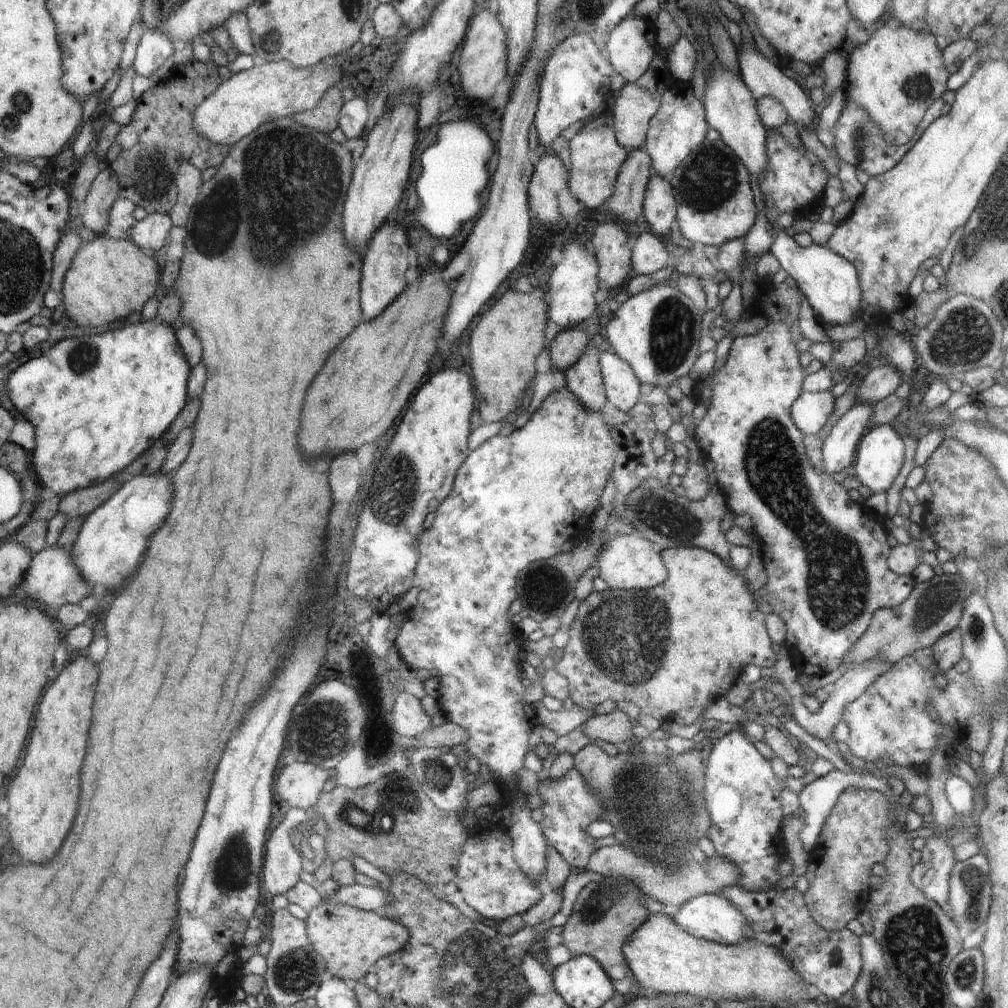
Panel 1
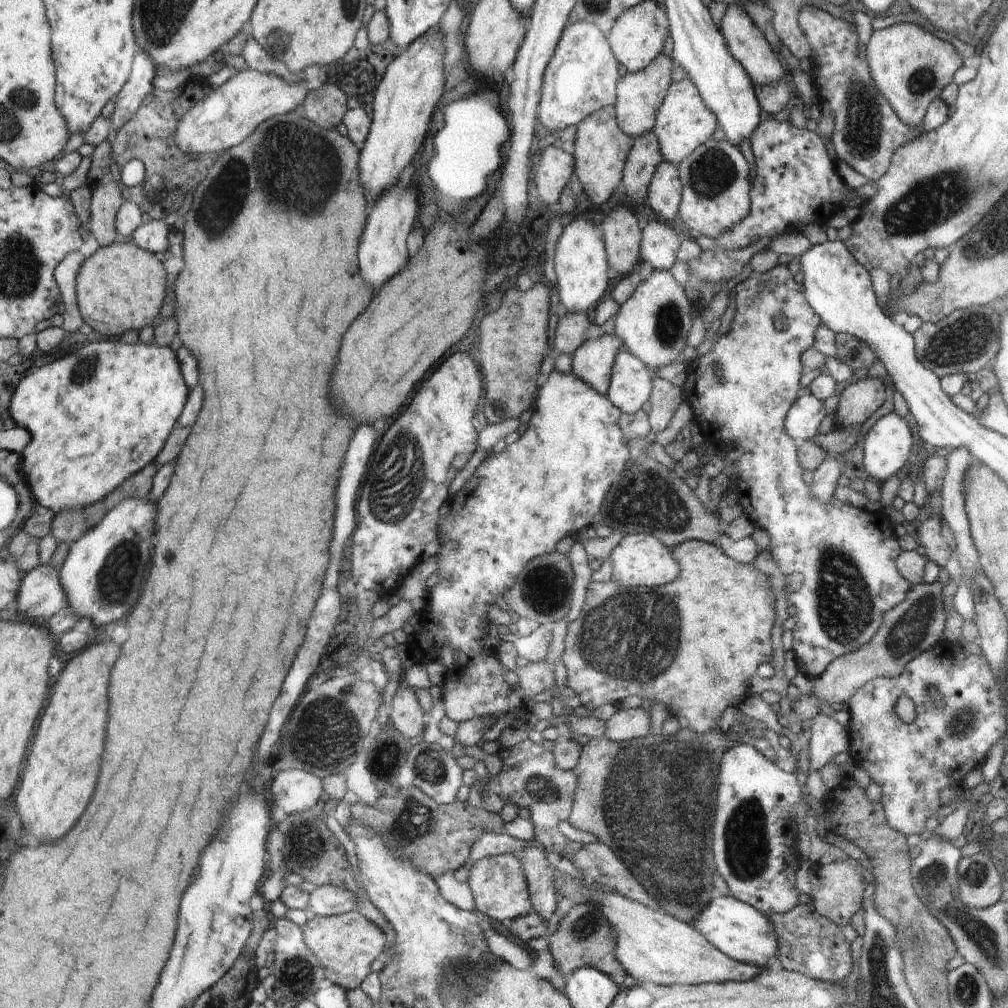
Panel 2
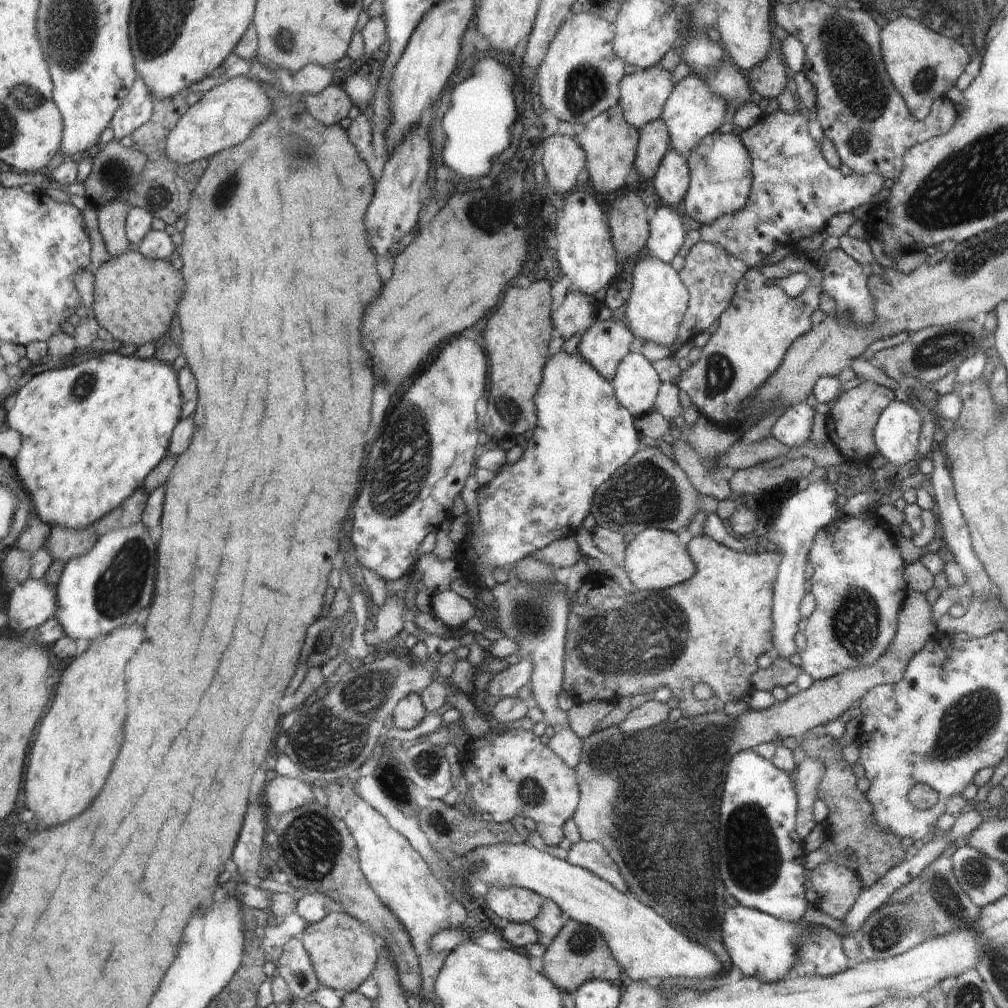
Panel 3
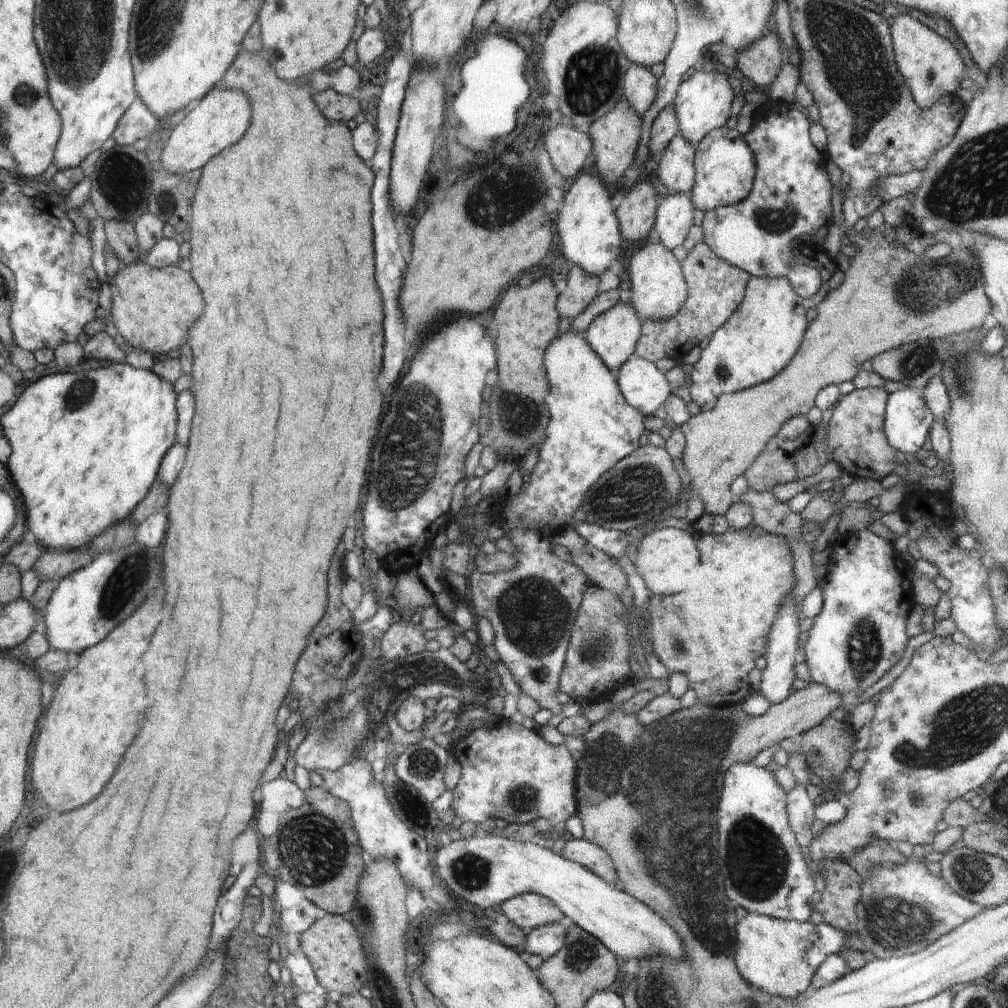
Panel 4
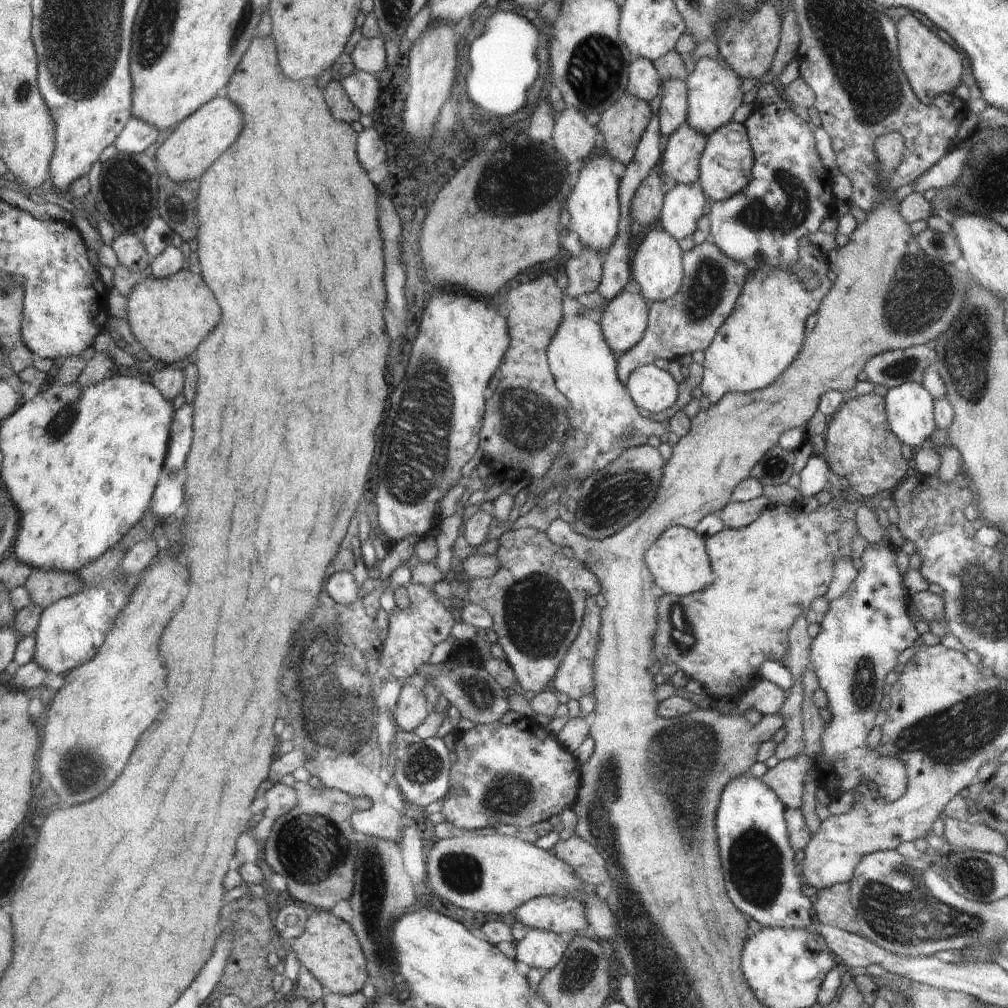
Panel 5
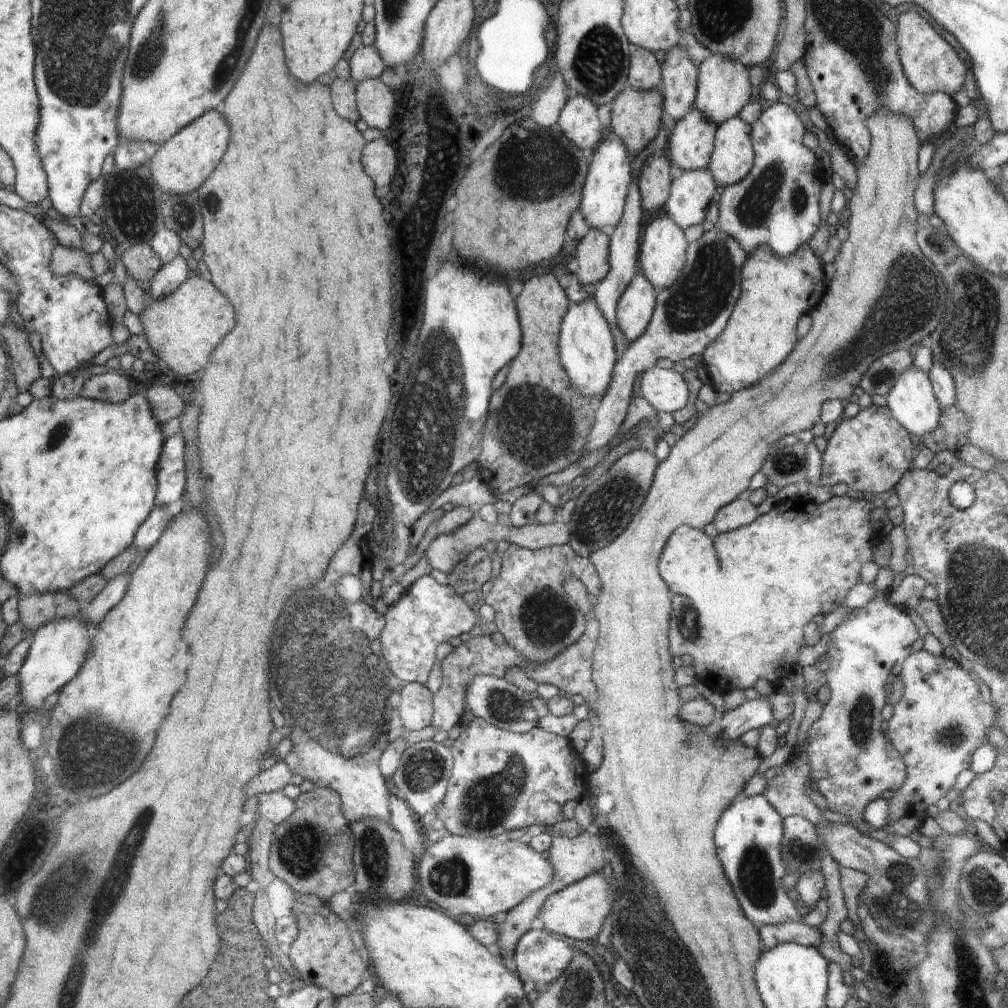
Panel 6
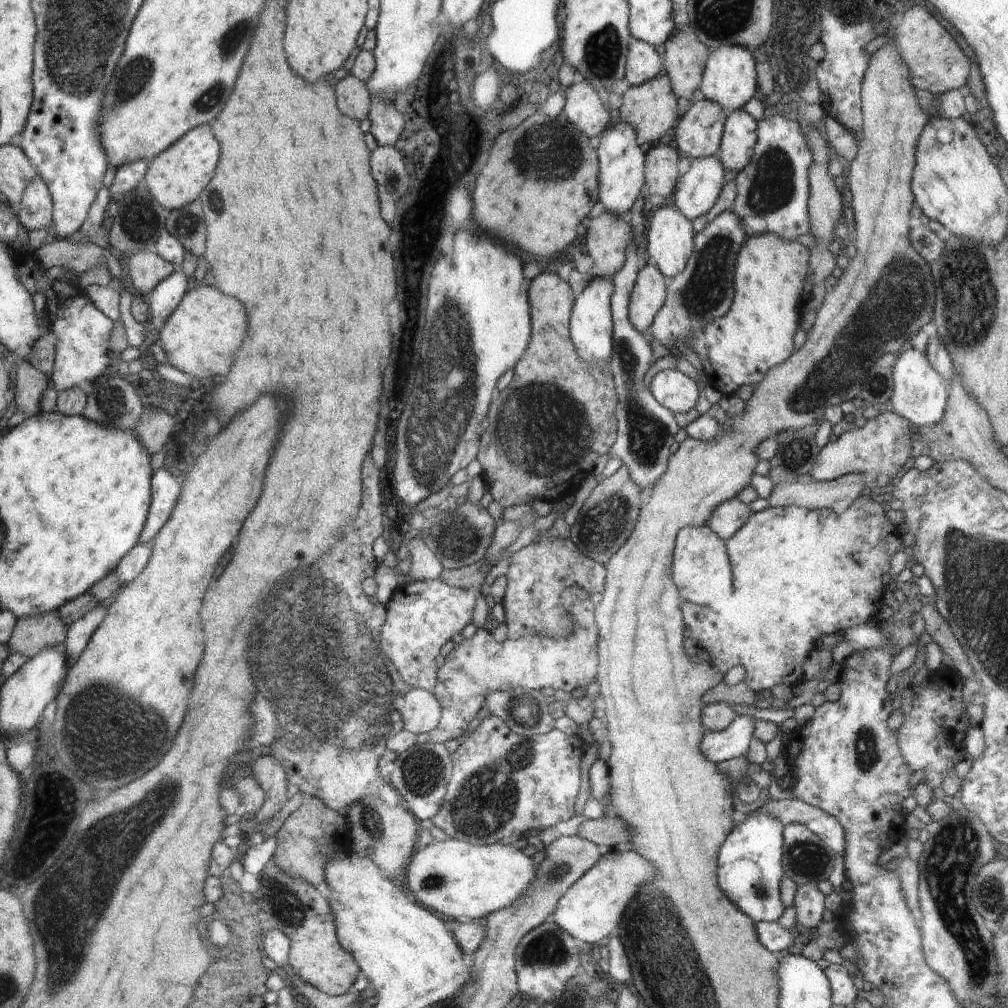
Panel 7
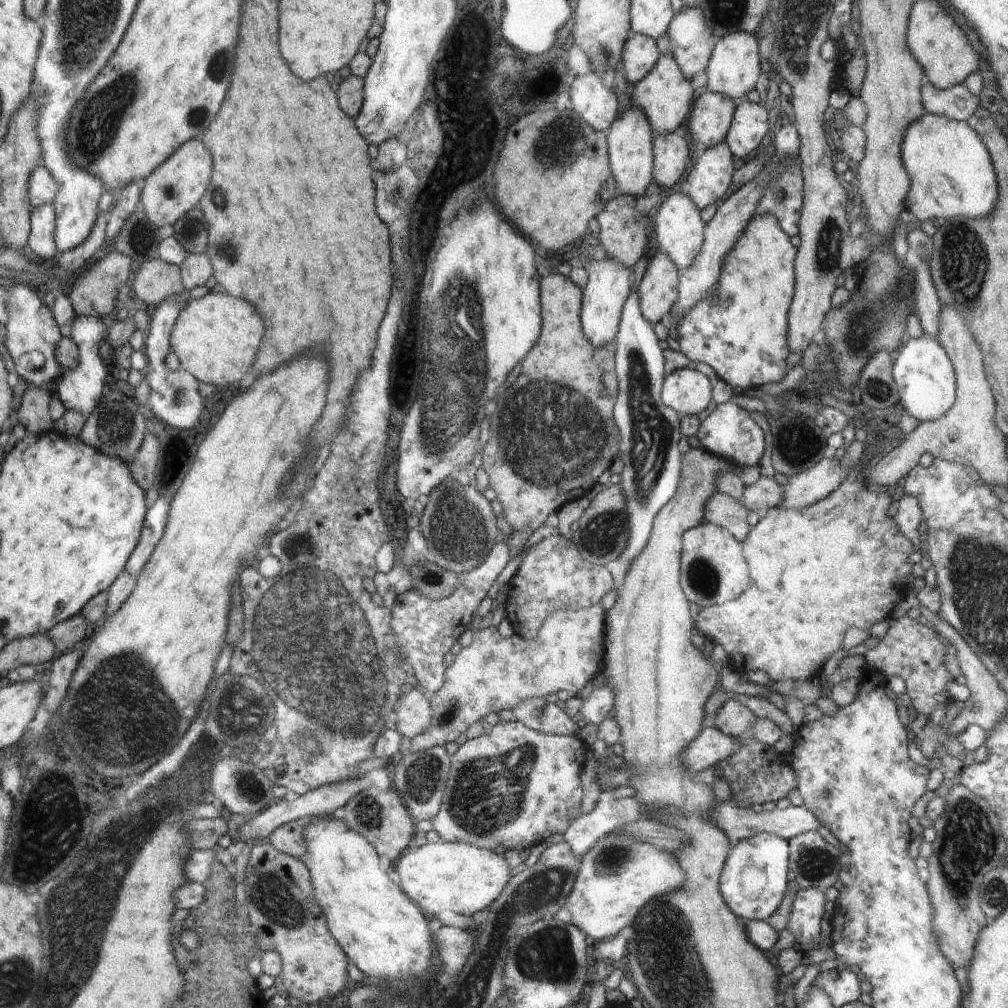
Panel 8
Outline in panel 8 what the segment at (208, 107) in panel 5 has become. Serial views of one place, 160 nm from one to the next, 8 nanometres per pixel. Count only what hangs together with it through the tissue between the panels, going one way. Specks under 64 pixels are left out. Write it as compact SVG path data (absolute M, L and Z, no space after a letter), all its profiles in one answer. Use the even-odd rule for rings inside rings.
M198 140L186 142L145 178L139 208L143 209L156 226L174 226L180 217L190 212L190 208L196 208L196 204L204 196L210 182L210 172L212 156L206 146Z

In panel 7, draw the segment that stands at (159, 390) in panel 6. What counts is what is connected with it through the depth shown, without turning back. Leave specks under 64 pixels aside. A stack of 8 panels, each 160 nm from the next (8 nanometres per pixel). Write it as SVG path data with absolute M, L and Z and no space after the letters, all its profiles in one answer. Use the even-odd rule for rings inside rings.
M154 407L154 410L144 409L141 414L138 426L135 428L135 434L140 438L147 454L150 458L166 448L166 442L172 445L172 428L174 420L166 414L160 412L161 409Z

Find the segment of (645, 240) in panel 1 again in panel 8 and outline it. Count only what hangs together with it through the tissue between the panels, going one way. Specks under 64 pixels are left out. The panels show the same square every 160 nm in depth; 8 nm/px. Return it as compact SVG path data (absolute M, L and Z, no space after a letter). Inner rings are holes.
M727 142L704 149L688 176L687 195L701 210L727 196L736 166Z

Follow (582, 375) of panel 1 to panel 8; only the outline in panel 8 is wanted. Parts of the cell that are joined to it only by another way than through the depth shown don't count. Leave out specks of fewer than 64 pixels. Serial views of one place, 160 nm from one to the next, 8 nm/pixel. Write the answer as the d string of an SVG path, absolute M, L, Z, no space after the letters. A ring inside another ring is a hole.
M657 252L650 259L650 264L646 269L642 284L640 284L639 305L642 307L642 313L647 317L647 321L652 325L657 322L666 321L671 308L675 305L679 296L679 268L668 258L667 254Z

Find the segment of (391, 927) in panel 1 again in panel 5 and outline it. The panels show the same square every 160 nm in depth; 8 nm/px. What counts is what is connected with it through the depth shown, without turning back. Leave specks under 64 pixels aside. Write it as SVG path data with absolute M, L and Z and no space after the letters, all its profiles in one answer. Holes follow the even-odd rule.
M323 910L308 917L304 932L293 940L291 948L301 966L319 979L325 991L351 995L362 991L366 982L367 957L362 954L358 939L346 920L340 920L333 912Z

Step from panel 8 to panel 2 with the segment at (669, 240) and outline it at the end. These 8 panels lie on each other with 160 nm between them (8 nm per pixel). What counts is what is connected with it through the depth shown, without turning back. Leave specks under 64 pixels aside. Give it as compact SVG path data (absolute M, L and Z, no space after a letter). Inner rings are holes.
M652 270L615 315L615 334L623 339L628 351L653 370L671 364L684 352L686 336L692 328L692 306L671 271Z

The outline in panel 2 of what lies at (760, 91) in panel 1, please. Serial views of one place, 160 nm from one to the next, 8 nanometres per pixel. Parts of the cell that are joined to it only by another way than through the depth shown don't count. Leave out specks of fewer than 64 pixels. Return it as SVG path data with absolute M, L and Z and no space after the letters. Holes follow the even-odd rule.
M742 4L728 6L719 28L730 54L745 68L754 84L766 86L768 83L775 83L782 78L785 69L778 61L779 55L772 50L764 33L756 27Z

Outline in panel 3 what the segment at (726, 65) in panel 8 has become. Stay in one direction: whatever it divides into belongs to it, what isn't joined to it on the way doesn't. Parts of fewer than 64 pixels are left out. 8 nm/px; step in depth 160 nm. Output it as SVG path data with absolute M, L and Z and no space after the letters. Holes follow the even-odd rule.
M690 74L678 82L663 106L663 119L670 131L671 148L685 157L709 134L715 133L726 118L727 102L701 80L699 75Z

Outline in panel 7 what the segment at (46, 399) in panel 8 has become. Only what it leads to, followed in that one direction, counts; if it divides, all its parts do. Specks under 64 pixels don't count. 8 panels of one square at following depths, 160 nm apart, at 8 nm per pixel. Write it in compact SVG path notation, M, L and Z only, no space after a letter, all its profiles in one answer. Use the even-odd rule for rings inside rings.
M14 361L15 402L18 410L26 416L37 415L41 410L43 392L50 386L50 380L32 362Z

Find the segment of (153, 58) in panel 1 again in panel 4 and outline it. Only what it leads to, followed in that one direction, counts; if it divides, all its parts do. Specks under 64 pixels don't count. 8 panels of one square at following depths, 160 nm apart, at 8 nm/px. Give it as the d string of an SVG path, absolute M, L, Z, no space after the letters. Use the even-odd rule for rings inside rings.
M136 101L126 113L123 114L118 128L113 134L116 145L132 144L140 138L150 137L157 130L159 119L148 110L142 101Z

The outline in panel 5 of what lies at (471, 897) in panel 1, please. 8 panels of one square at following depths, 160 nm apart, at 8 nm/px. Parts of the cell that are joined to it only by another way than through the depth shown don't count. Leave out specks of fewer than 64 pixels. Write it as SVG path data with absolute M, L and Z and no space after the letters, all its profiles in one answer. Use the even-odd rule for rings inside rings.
M534 897L519 906L516 919L526 927L570 938L589 925L585 904L578 897Z

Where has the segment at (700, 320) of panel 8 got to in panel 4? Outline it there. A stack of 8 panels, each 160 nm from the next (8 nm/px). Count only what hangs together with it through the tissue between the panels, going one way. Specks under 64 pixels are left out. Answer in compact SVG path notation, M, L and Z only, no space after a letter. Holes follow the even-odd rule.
M814 246L806 248L808 254L798 259L794 256L794 260L795 263L814 267L820 272L822 285L818 292L810 297L800 297L786 276L751 276L744 299L735 314L716 330L708 346L702 349L698 362L693 364L688 375L692 380L688 387L692 401L703 411L713 410L722 394L742 391L770 380L788 365L798 351L808 327L806 314L810 308L817 308L830 292L827 283L837 271L836 262L823 249Z

